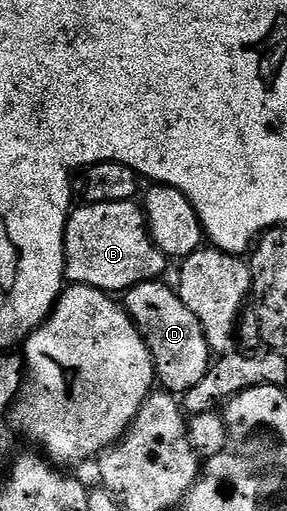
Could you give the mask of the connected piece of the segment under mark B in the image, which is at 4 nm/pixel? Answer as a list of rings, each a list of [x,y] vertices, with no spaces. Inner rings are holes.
[[[86,203],[72,208],[65,226],[66,280],[71,285],[88,285],[112,295],[126,294],[127,290],[146,281],[160,280],[169,265],[147,230],[147,215],[142,204]]]

